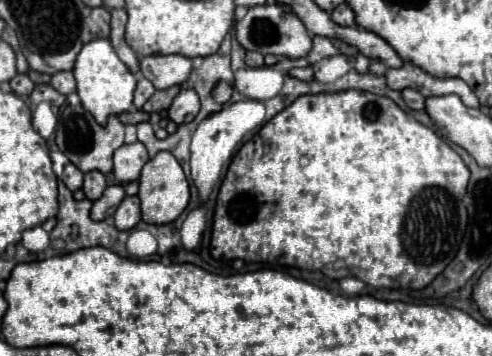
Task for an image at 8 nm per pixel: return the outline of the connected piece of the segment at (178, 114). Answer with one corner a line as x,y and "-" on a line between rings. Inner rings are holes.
182,90
170,110
168,110
168,116
170,120
174,120
176,124
186,124
186,122
192,122
196,118
196,114
200,112
200,98
194,90

